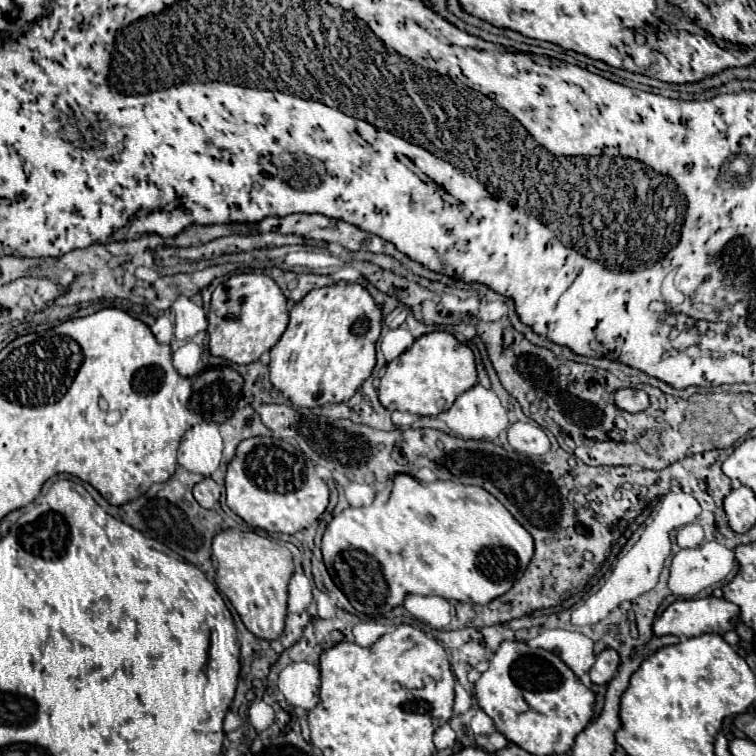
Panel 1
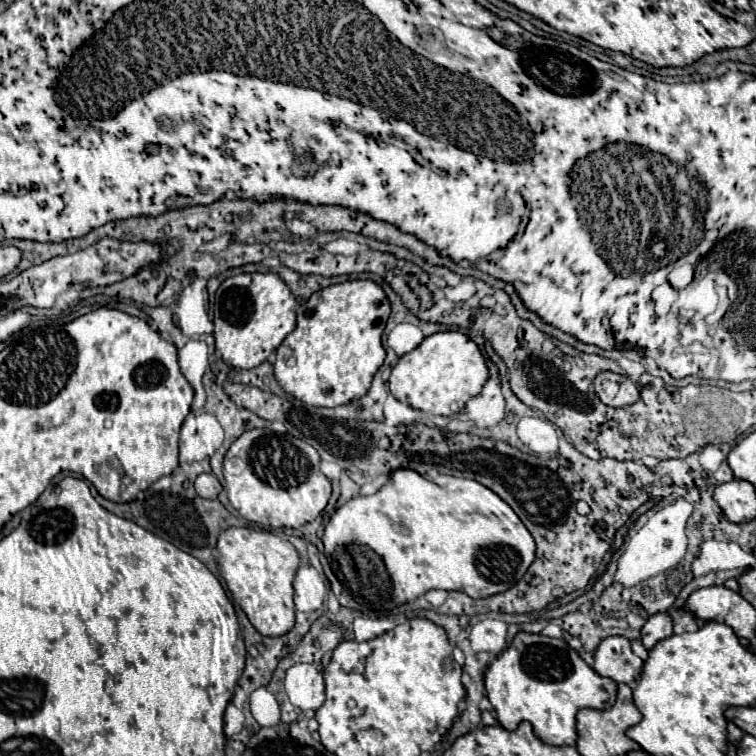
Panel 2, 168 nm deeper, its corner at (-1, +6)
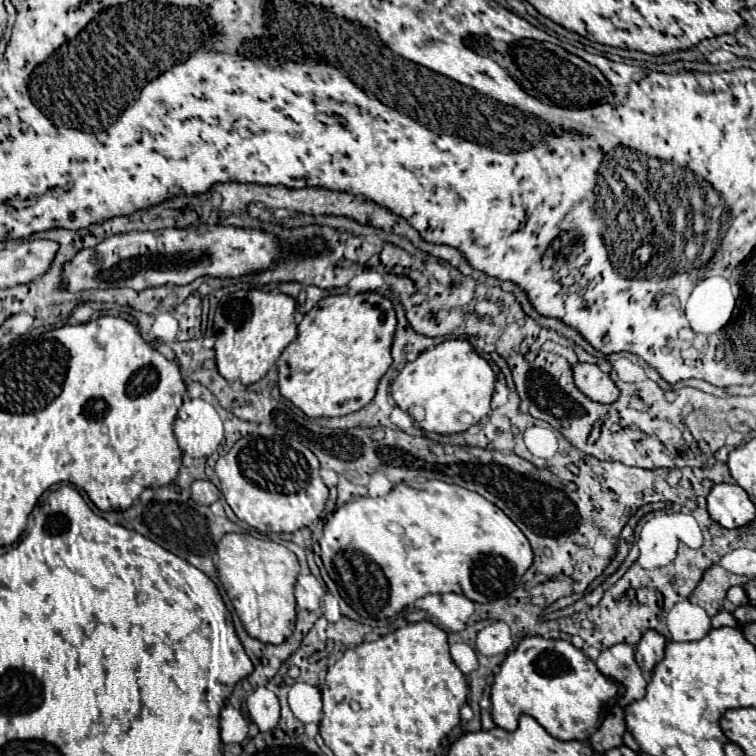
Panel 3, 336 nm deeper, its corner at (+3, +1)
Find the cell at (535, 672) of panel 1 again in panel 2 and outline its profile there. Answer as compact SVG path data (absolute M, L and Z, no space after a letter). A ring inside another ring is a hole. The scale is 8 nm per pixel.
M517 633L511 645L501 651L501 655L487 667L485 689L487 699L497 713L497 721L507 731L515 731L521 721L529 721L533 725L535 737L547 745L575 745L575 713L583 707L609 709L615 703L615 681L597 675L563 639L551 639L533 633Z

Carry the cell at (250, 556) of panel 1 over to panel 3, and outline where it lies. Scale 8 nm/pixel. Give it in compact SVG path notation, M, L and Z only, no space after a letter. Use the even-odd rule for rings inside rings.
M225 534L217 544L217 570L249 636L267 644L281 644L293 634L297 606L293 588L299 574L299 562L289 548L251 534Z

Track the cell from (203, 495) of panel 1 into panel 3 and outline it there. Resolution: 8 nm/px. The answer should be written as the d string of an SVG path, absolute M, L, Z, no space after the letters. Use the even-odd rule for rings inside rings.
M209 480L193 482L193 486L191 486L191 494L193 494L193 500L195 500L197 504L205 504L205 506L217 502L219 496L221 496L221 492L217 490L217 486L215 486L213 482L209 482Z

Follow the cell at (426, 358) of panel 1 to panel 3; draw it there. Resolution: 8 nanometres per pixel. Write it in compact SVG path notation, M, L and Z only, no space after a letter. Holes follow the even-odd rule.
M455 338L441 342L433 350L425 350L415 362L407 362L391 384L391 396L423 432L449 436L465 432L489 416L495 380L489 362L473 350L471 342L467 338Z

